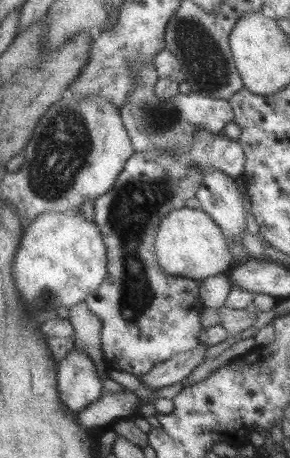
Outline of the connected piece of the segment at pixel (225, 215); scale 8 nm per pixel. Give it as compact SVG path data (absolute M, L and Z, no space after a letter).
M208 168L202 177L196 192L202 209L209 213L228 240L239 240L244 245L243 233L247 232L246 208L234 177L216 168Z

